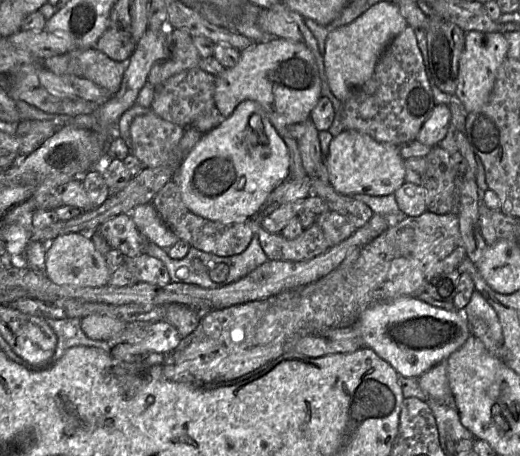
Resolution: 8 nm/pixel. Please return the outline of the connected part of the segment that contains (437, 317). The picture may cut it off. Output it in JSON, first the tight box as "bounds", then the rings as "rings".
{"bounds":[353,296,471,378],"rings":[[[403,296],[367,306],[353,324],[363,347],[372,349],[402,377],[418,378],[464,345],[471,336],[463,311],[448,311],[431,306],[417,296]]]}

